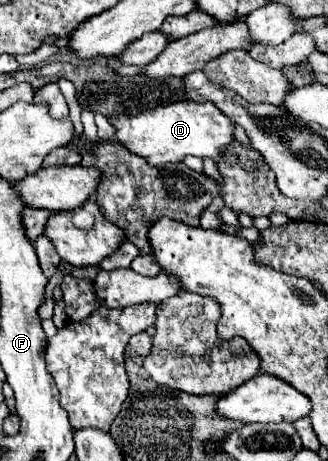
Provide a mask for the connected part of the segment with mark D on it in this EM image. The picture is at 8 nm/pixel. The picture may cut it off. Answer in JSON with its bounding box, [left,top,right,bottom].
[108,102,234,166]

